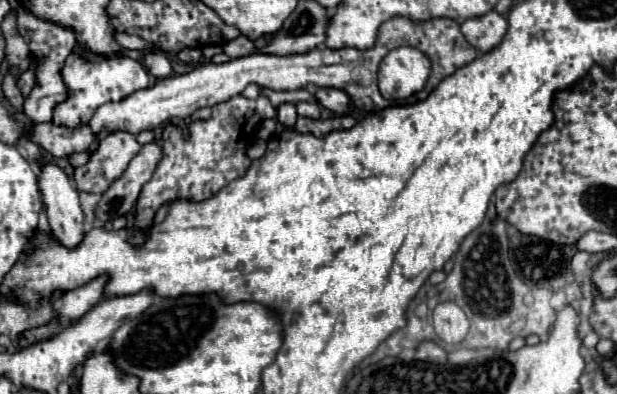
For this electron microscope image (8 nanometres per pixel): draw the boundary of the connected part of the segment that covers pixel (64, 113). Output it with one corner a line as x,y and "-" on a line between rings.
69,55
63,67
63,81
67,85
69,97
65,105
57,107
57,113
53,115
53,123
65,125
65,127
77,127
89,121
97,107
101,107
107,101
121,101
133,91
147,89
149,87
149,75
143,69
143,65
129,57
115,57
115,59
99,59
99,61
85,61
77,55

